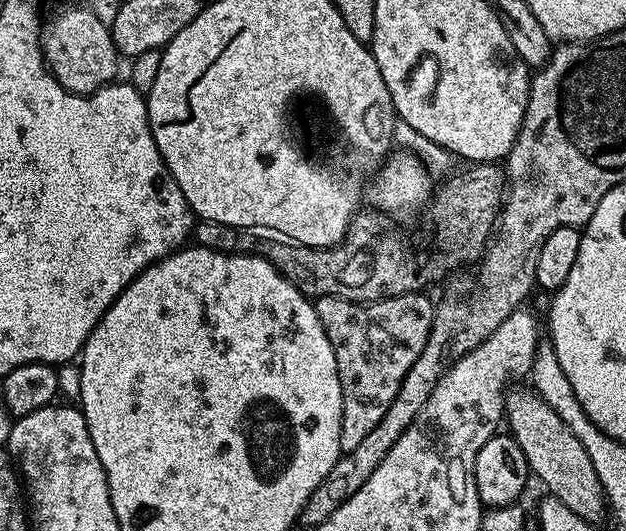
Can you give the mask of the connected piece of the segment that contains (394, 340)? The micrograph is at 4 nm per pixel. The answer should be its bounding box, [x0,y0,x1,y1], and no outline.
[316,292,435,454]

